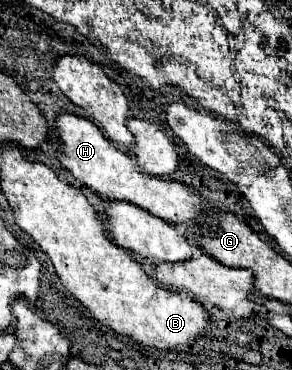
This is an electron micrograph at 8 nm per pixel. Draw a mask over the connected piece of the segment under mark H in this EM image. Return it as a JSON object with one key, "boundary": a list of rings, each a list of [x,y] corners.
{"boundary":[[[63,112],[55,118],[55,130],[61,144],[61,150],[57,150],[61,166],[69,170],[79,182],[89,186],[93,192],[97,192],[99,196],[107,196],[109,200],[131,202],[171,224],[195,224],[195,214],[199,214],[199,210],[203,208],[203,198],[197,190],[141,172],[135,160],[125,152],[117,150],[113,142],[109,142],[103,132],[85,116]]]}

